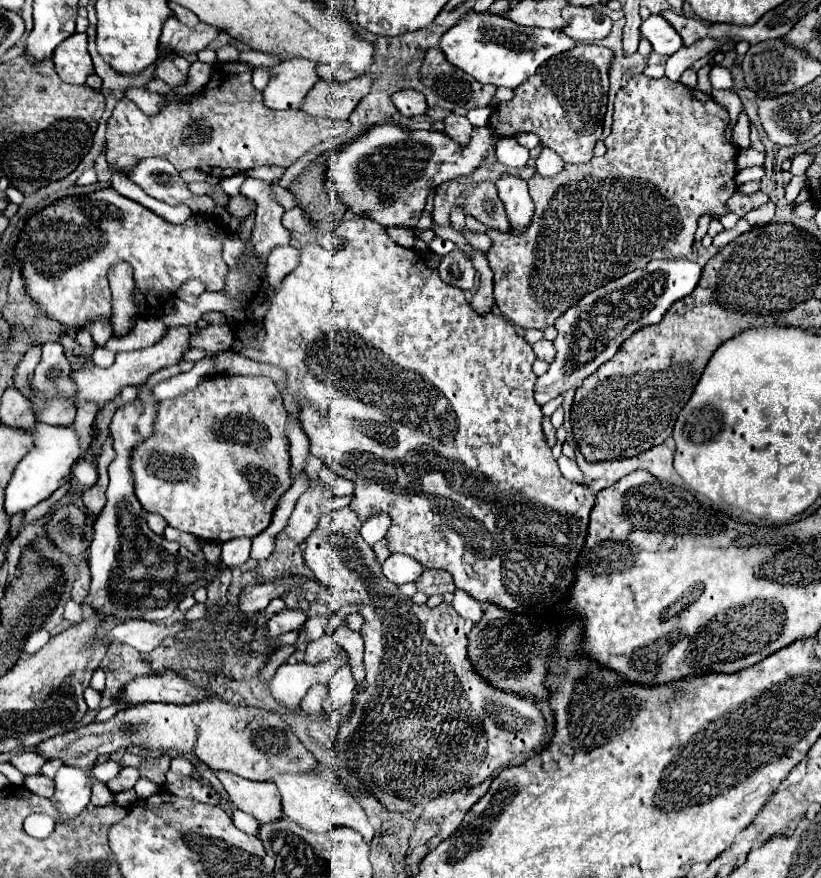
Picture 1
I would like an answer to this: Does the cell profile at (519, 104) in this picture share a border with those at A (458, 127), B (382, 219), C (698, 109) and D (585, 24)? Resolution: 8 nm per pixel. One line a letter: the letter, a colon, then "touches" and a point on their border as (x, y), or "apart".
A: apart
B: touches (493, 131)
C: touches (581, 163)
D: touches (585, 42)

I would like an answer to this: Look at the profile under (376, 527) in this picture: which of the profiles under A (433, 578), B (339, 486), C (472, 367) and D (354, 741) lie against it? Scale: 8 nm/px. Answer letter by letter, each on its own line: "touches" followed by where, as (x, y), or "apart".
A: apart
B: apart
C: touches (379, 513)
D: touches (362, 536)

